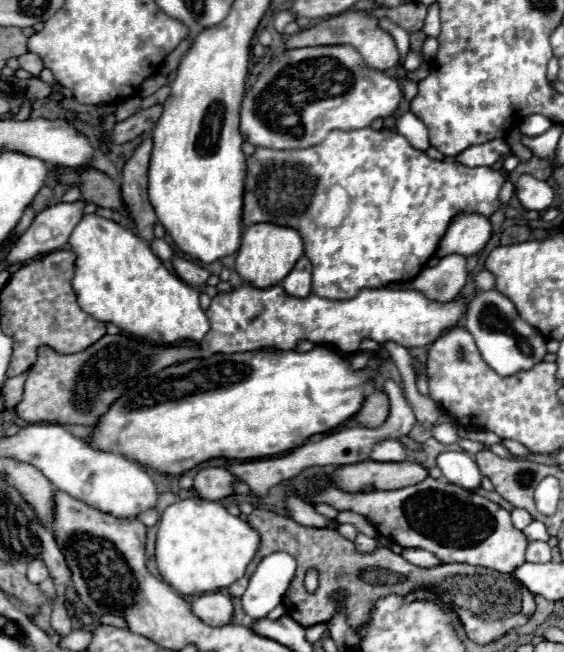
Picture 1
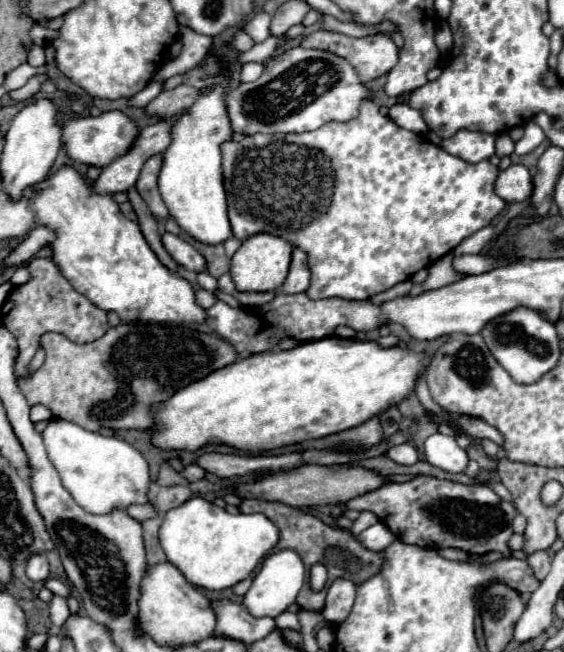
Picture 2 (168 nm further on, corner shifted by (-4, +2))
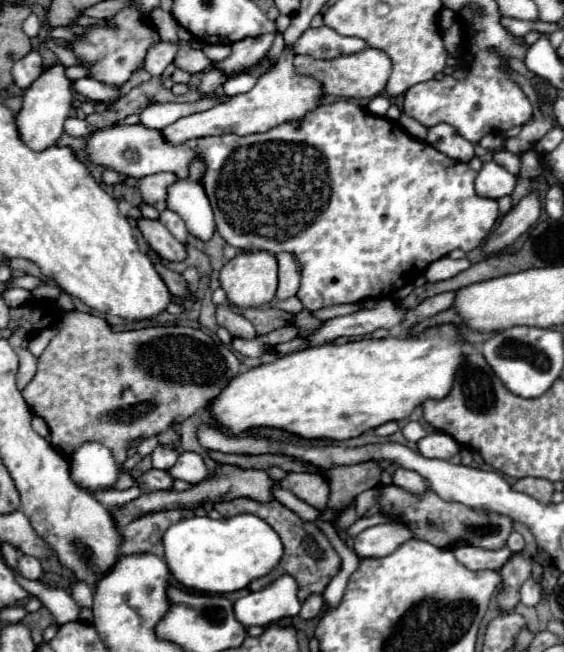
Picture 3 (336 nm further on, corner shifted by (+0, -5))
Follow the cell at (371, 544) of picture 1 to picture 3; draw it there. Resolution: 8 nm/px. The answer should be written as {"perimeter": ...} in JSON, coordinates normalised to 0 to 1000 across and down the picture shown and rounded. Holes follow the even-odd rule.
{"perimeter":[[[676,802],[629,824],[629,848],[637,854],[683,854],[729,824],[732,817],[725,817],[711,802]]]}

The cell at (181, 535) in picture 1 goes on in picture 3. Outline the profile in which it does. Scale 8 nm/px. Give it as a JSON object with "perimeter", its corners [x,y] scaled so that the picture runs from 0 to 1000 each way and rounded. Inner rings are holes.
{"perimeter":[[[431,787],[410,796],[332,793],[307,802],[289,821],[293,860],[307,885],[332,903],[360,910],[406,910],[473,882],[498,857],[495,821],[459,793]]]}

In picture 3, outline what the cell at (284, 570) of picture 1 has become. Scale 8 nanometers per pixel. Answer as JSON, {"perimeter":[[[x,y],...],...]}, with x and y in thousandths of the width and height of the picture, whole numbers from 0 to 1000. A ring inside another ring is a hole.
{"perimeter":[[[505,879],[480,891],[473,900],[438,910],[417,922],[417,946],[427,959],[477,959],[502,946],[523,946],[534,934],[527,919],[527,891]]]}

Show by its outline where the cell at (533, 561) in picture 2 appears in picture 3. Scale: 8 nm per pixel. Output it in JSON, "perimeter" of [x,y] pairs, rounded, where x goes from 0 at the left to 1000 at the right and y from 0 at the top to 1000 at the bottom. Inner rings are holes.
{"perimeter":[[[938,885],[938,888],[931,891],[931,897],[924,900],[924,925],[938,928],[938,931],[949,931],[949,928],[959,922],[959,913],[963,913],[959,888]]]}

